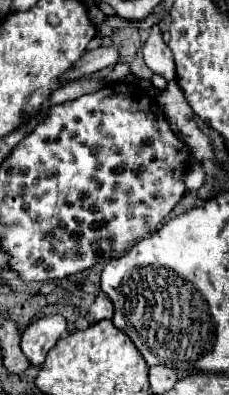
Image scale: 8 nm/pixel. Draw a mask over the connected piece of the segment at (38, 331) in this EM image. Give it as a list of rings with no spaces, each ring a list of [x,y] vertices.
[[[47,315],[31,323],[21,335],[21,349],[31,365],[43,365],[49,349],[65,335],[67,321],[61,315]]]

